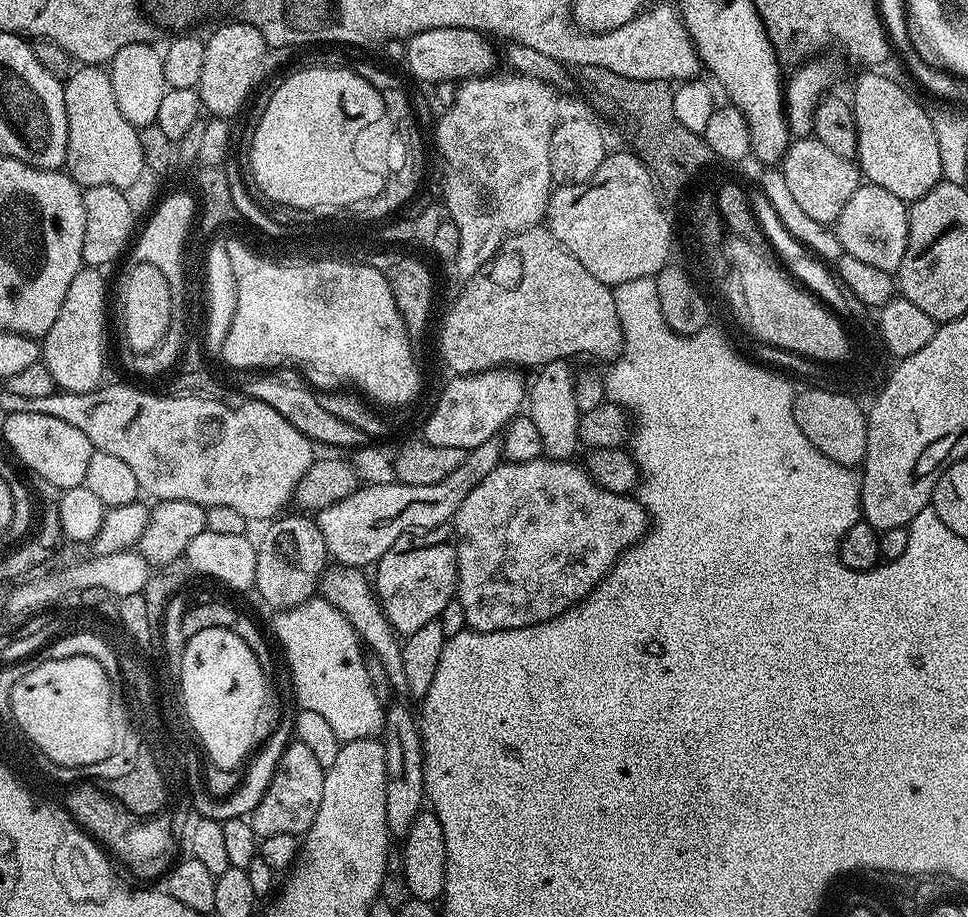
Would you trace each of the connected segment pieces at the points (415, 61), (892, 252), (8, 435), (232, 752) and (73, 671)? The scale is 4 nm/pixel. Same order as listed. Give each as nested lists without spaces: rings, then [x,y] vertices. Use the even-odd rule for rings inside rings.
[[[473,28],[422,30],[408,37],[403,45],[404,60],[408,63],[409,74],[416,80],[425,80],[428,86],[436,85],[440,80],[463,82],[473,74],[484,74],[495,69],[492,67],[496,64],[496,52],[491,42],[487,35]]]
[[[864,182],[846,202],[846,210],[836,219],[834,231],[847,255],[878,266],[878,270],[895,273],[908,245],[908,210],[909,205],[890,194],[890,190]]]
[[[10,413],[2,426],[8,448],[29,468],[32,476],[41,476],[58,489],[84,483],[86,466],[93,454],[92,443],[82,430],[50,414]]]
[[[228,628],[202,630],[186,642],[185,653],[181,655],[181,694],[184,710],[190,726],[196,731],[203,755],[219,768],[239,769],[249,759],[254,748],[252,739],[256,736],[256,723],[259,722],[260,711],[264,708],[264,680],[266,674],[262,666],[258,666],[254,650],[250,650],[250,646],[246,646],[246,642],[242,642],[242,638],[238,638],[238,634]]]
[[[58,658],[42,662],[18,678],[12,691],[12,711],[17,725],[47,758],[62,767],[84,767],[101,763],[112,753],[110,700],[110,682],[94,658]]]

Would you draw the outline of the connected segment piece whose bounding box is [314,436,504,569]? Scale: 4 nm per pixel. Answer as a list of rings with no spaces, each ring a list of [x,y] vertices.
[[[491,436],[486,442],[482,442],[482,446],[471,449],[467,453],[464,464],[458,466],[454,474],[442,478],[442,482],[434,482],[430,486],[410,486],[399,482],[364,484],[357,488],[354,494],[350,494],[350,498],[342,502],[334,502],[334,506],[321,508],[315,513],[314,519],[316,525],[322,530],[322,538],[328,547],[329,557],[337,565],[345,568],[363,569],[364,564],[372,566],[379,562],[386,554],[386,550],[390,550],[390,546],[398,542],[398,538],[409,535],[413,530],[427,530],[436,528],[439,524],[448,524],[455,517],[462,502],[466,502],[466,494],[470,494],[470,490],[474,490],[474,486],[478,486],[478,482],[482,482],[482,478],[486,478],[490,470],[494,470],[502,463],[503,455],[503,439],[500,436]]]

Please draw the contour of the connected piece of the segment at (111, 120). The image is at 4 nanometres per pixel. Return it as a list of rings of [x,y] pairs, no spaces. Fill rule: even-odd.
[[[80,66],[63,81],[66,102],[66,130],[68,131],[68,159],[66,171],[81,189],[94,186],[114,186],[126,189],[146,172],[138,130],[122,118],[118,101],[114,99],[114,86],[110,86],[107,71],[100,66]]]

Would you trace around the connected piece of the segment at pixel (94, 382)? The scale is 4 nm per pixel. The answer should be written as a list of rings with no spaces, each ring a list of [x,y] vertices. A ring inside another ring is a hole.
[[[91,266],[81,267],[68,286],[66,296],[60,306],[60,312],[50,330],[43,337],[41,345],[42,363],[50,370],[53,383],[66,392],[92,392],[103,381],[104,346],[102,330],[104,328],[105,273]]]

